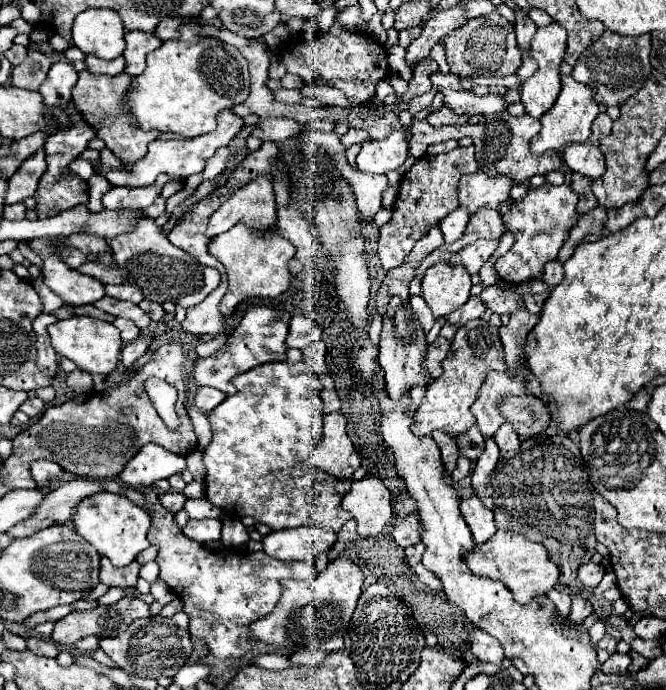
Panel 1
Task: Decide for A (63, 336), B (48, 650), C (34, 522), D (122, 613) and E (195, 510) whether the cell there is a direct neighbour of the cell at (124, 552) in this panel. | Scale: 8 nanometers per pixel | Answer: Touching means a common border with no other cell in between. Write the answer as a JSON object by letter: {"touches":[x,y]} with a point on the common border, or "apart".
{"A":"apart","B":"apart","C":{"touches":[80,502]},"D":"apart","E":"apart"}

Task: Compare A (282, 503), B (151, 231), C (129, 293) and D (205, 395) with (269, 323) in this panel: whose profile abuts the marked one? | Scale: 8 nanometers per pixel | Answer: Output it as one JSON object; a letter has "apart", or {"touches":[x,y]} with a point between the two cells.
{"A":{"touches":[249,370]},"B":"apart","C":"apart","D":{"touches":[215,388]}}

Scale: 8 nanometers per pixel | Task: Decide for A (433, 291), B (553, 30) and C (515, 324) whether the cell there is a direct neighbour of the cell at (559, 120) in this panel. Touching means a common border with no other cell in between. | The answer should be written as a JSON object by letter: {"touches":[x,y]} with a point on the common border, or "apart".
{"A":"apart","B":{"touches":[556,97]},"C":"apart"}

